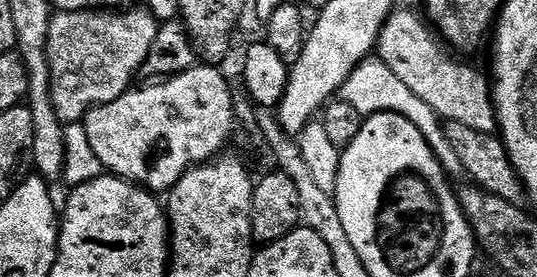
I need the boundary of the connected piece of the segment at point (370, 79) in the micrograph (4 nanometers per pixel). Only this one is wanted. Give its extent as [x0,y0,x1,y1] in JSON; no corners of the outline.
[339,59,466,181]

